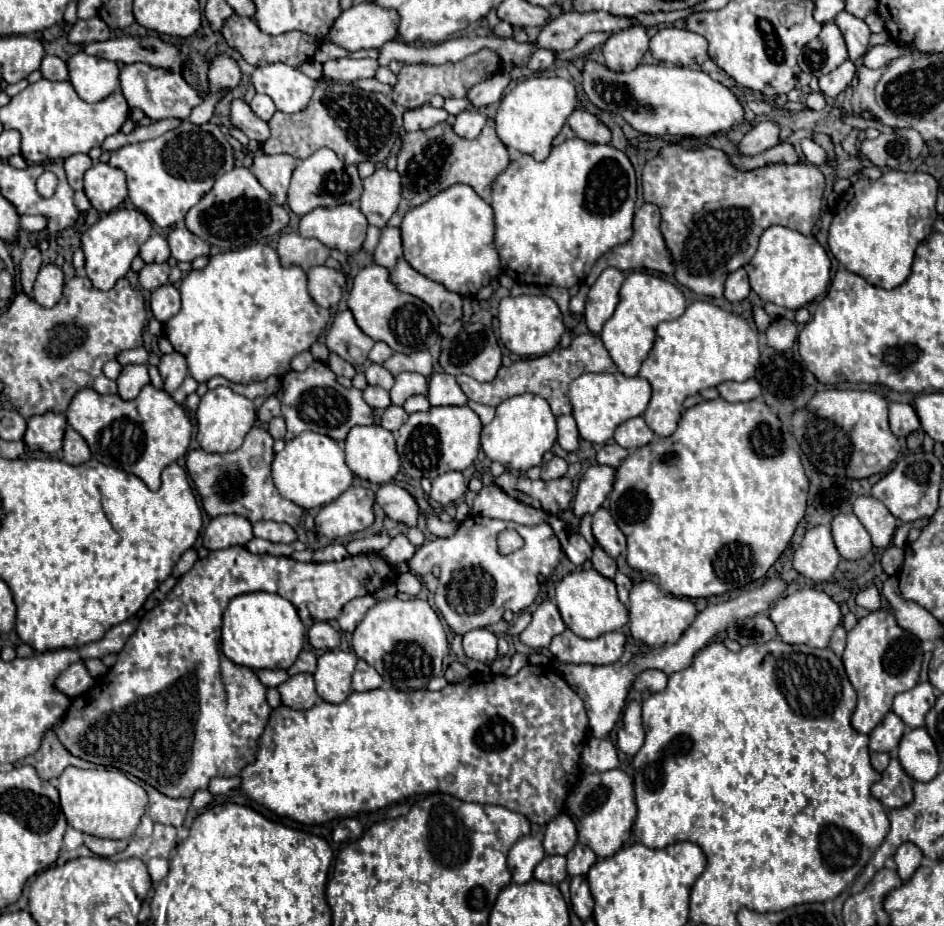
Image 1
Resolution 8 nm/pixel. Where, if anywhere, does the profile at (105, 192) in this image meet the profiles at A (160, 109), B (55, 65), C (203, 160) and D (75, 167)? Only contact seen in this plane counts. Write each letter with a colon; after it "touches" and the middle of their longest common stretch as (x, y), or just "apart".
A: apart
B: apart
C: touches (121, 171)
D: touches (84, 173)

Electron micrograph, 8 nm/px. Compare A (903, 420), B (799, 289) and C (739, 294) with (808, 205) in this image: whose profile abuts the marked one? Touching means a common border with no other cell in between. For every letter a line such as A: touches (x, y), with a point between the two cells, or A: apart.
A: apart
B: touches (774, 225)
C: touches (728, 275)

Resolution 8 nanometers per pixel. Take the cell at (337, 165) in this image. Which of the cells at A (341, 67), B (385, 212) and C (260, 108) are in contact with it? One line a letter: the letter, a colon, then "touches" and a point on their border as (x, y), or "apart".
A: apart
B: touches (361, 192)
C: apart

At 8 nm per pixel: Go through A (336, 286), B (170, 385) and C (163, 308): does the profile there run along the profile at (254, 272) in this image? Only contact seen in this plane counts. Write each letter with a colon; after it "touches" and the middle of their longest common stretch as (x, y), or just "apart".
A: touches (311, 296)
B: touches (184, 360)
C: touches (180, 305)

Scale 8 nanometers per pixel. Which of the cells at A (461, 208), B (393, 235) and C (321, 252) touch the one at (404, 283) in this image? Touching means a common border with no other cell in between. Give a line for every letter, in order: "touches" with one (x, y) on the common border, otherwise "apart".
A: touches (431, 279)
B: touches (395, 262)
C: apart

